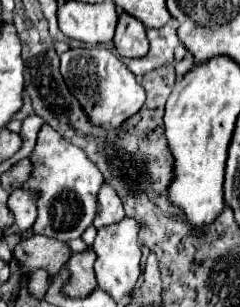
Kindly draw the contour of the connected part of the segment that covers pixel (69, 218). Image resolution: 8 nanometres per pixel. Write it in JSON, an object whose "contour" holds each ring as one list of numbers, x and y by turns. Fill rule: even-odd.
{"contour":[[48,124,38,132,38,142,32,154,34,172,30,182,24,184,28,190,40,192,38,200,38,218,32,226,34,234,58,238,58,240,74,240,84,234,88,226,92,226,96,216,96,196,98,188,102,188,104,178,94,162,88,160,84,150,66,142,54,128]]}

